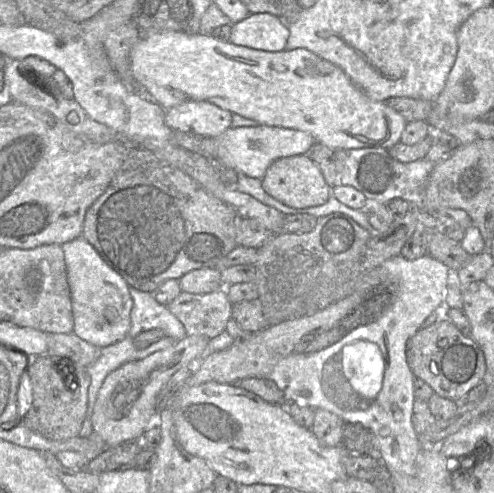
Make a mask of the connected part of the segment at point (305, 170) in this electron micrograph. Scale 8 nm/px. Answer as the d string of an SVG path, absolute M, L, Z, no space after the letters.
M308 155L289 156L275 160L261 179L264 191L274 199L292 208L320 206L327 202L332 188L326 183L320 169Z

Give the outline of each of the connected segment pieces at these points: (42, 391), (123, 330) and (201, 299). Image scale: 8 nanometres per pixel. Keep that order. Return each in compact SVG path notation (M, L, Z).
M49 355L34 357L30 373L32 403L24 415L24 426L54 441L79 436L87 417L90 375L85 367L77 366L69 358L66 359L70 362L67 363L68 366L62 360L63 358L53 358Z
M78 237L61 245L71 293L73 333L103 348L122 340L130 328L133 299L127 282L101 258L95 248Z
M225 287L205 294L181 291L167 305L168 310L185 327L186 335L202 335L209 339L226 329L232 307Z

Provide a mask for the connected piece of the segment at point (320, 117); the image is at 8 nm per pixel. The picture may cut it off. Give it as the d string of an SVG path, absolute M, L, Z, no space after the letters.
M167 31L159 32L151 36L141 35L141 40L131 51L130 65L134 78L144 88L144 94L165 110L188 101L207 101L223 110L236 113L247 119L255 120L262 126L282 127L307 132L313 136L316 142L334 151L360 148L389 149L400 142L401 134L408 123L400 114L389 107L386 102L369 99L341 68L303 48L289 51L266 52L238 46L230 42L222 42L211 37L209 34L188 35L184 31Z

